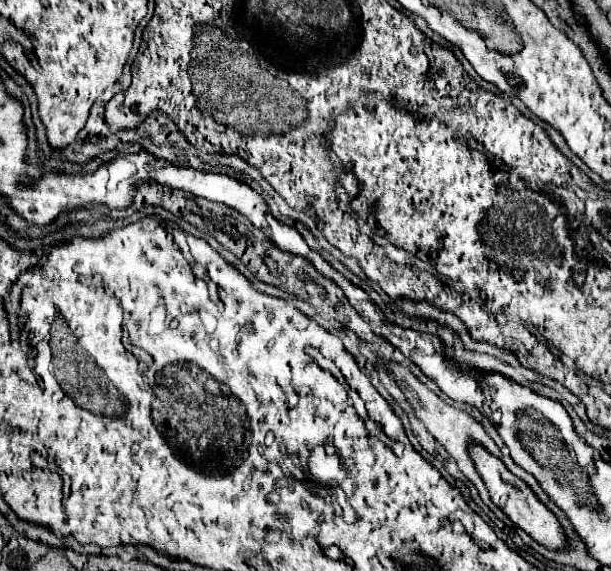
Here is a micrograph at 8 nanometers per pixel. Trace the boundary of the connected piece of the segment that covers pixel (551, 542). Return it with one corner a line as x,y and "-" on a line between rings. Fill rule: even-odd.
470,445
470,459
474,461
478,475
486,483
486,487
490,491
490,499
496,507
500,507
518,527
522,527
528,535
532,535
544,547
548,547
548,549
562,549
564,547
564,533
562,533
562,527
556,521
554,513
548,511
538,501
538,497
532,493
532,489
524,481
520,481
516,475
512,475
506,469
506,465
498,457
494,457
486,449
482,449
482,445

